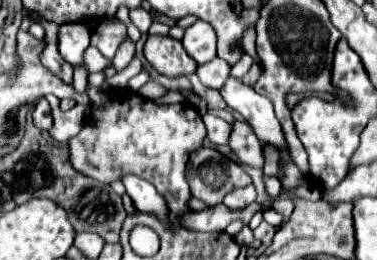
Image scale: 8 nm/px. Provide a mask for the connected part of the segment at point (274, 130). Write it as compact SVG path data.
M229 77L225 81L225 85L221 87L221 95L231 109L243 115L243 119L253 127L255 135L261 141L267 141L285 149L281 125L273 113L273 103L267 97L261 97L249 85L245 85L241 79L235 79L235 77Z

